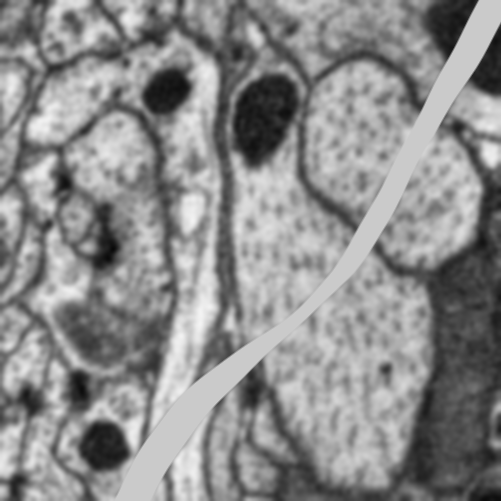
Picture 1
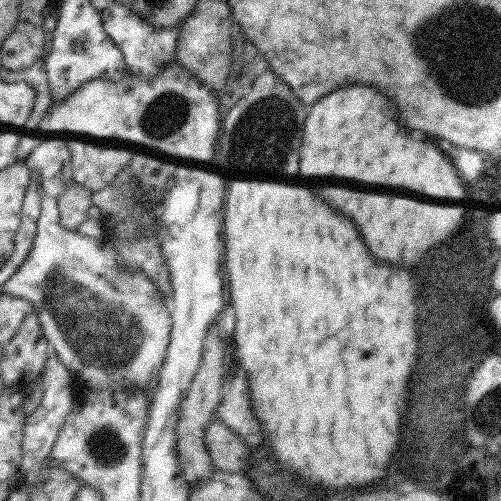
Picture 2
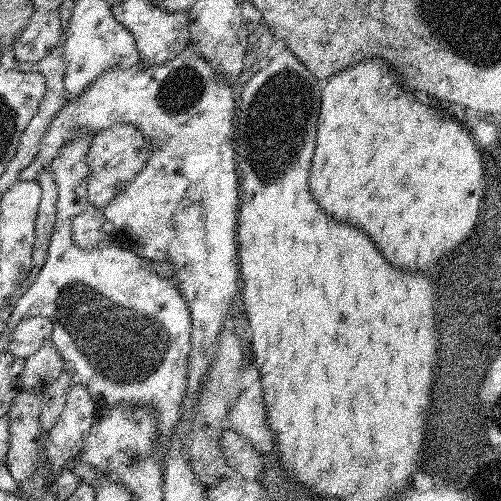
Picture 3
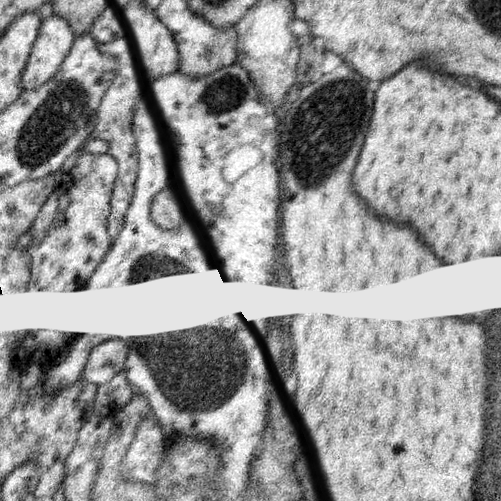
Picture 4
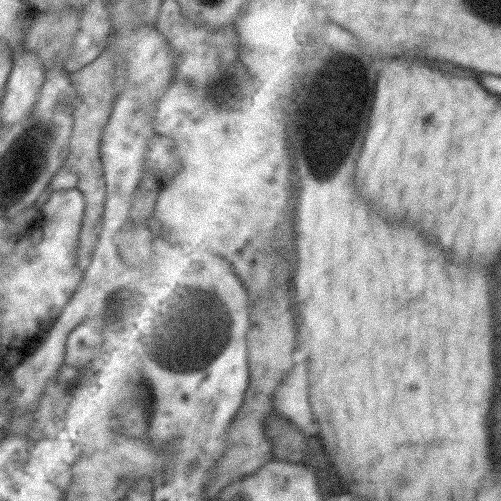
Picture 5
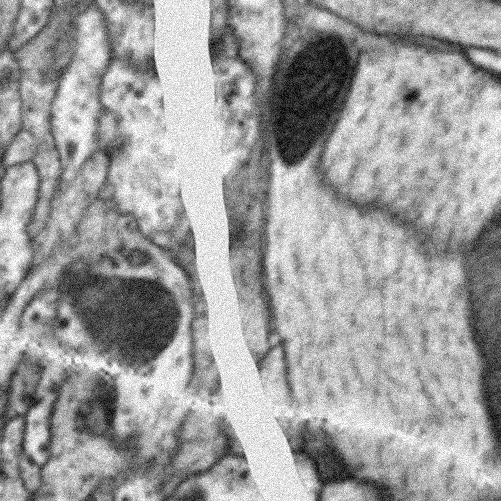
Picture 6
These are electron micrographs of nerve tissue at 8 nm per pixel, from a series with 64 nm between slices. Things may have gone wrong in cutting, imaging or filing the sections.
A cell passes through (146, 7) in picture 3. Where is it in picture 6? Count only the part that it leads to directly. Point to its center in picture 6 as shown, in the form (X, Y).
(134, 36)

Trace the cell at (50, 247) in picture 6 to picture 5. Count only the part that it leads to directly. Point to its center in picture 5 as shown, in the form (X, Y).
(143, 204)

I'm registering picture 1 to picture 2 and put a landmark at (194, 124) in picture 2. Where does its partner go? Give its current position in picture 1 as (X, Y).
(198, 99)

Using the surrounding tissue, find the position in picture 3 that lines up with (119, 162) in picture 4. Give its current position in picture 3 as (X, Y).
(42, 190)

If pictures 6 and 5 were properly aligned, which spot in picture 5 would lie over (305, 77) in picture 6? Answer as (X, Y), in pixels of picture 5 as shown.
(328, 96)

